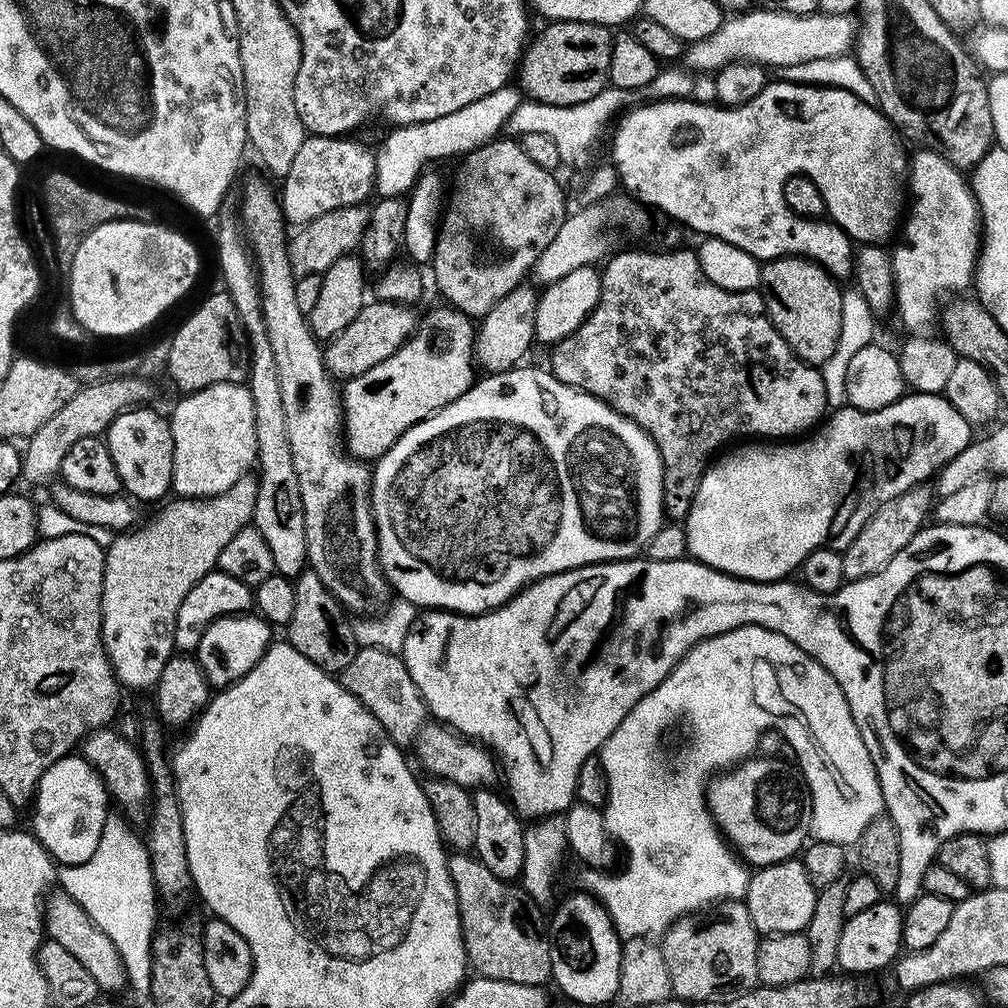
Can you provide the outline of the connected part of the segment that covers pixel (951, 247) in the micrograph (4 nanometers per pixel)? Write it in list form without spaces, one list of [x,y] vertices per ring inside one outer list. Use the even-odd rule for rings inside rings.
[[[916,150],[920,152],[911,153],[910,163],[908,166],[908,178],[906,181],[906,192],[910,199],[906,204],[906,215],[902,220],[902,227],[899,229],[898,237],[900,241],[896,244],[896,249],[892,248],[890,255],[893,266],[893,282],[895,284],[895,301],[894,301],[894,312],[900,315],[900,320],[909,329],[907,330],[912,334],[920,334],[928,328],[932,323],[936,324],[938,320],[938,307],[936,303],[939,302],[943,296],[948,296],[951,292],[964,292],[973,287],[974,277],[976,275],[976,262],[980,258],[980,246],[982,243],[982,221],[980,218],[980,203],[976,201],[976,196],[972,192],[971,183],[966,179],[965,173],[961,169],[955,168],[944,156],[940,155],[939,152],[931,150]]]

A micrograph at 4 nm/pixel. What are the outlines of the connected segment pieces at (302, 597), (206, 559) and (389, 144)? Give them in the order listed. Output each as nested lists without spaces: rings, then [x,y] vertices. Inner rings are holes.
[[[305,570],[295,577],[294,615],[286,625],[286,640],[294,646],[294,650],[298,650],[298,654],[302,654],[302,658],[310,658],[310,662],[314,662],[314,666],[323,672],[340,673],[350,666],[358,647],[352,625],[344,605],[336,601],[316,572]]]
[[[245,474],[226,490],[213,496],[185,496],[167,501],[148,521],[137,523],[135,528],[113,535],[112,544],[104,554],[104,589],[100,613],[102,614],[102,642],[108,660],[112,663],[112,672],[125,689],[155,689],[158,674],[162,674],[162,666],[174,654],[174,618],[178,614],[178,606],[182,606],[182,598],[190,594],[190,590],[207,572],[218,565],[218,554],[222,554],[222,546],[238,534],[238,530],[252,524],[254,502],[256,501],[257,477]]]
[[[509,86],[494,90],[494,94],[486,94],[486,98],[478,98],[478,102],[470,102],[470,106],[462,106],[454,114],[446,114],[446,118],[434,118],[421,124],[396,126],[376,153],[376,187],[377,197],[394,200],[407,197],[416,179],[420,177],[427,160],[440,160],[451,152],[467,154],[481,148],[490,140],[495,140],[504,131],[504,124],[515,108],[521,104],[522,92],[519,87]],[[424,164],[424,165],[423,165]]]

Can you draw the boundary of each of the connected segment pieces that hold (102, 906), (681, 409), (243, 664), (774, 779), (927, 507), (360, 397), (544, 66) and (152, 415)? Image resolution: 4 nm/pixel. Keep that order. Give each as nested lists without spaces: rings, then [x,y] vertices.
[[[109,818],[102,830],[98,850],[81,864],[61,867],[58,884],[63,891],[75,898],[110,934],[110,942],[118,946],[118,954],[128,975],[128,988],[136,991],[142,998],[150,990],[150,970],[152,969],[152,938],[157,923],[158,897],[156,885],[152,882],[152,871],[148,861],[145,841],[135,836],[133,825],[123,818]]]
[[[684,246],[677,247],[675,250],[664,251],[668,252],[620,252],[612,261],[609,259],[607,263],[603,265],[605,268],[602,268],[600,272],[600,301],[598,302],[598,306],[589,314],[586,322],[582,322],[582,326],[578,326],[578,330],[574,330],[574,334],[570,334],[566,338],[559,340],[557,344],[551,345],[552,365],[550,365],[550,371],[552,375],[557,376],[562,383],[570,385],[571,388],[578,388],[582,392],[588,392],[592,396],[596,396],[598,399],[604,401],[605,404],[610,405],[618,414],[626,417],[627,420],[635,422],[654,442],[654,446],[658,446],[658,454],[662,458],[662,466],[664,467],[664,507],[666,509],[666,516],[669,521],[680,522],[688,515],[688,511],[692,505],[692,499],[700,485],[700,479],[704,476],[704,471],[708,469],[710,461],[717,455],[716,448],[721,447],[720,449],[723,449],[725,447],[723,444],[726,443],[731,436],[744,436],[740,438],[796,438],[801,434],[807,433],[809,430],[815,429],[817,425],[825,419],[830,405],[826,398],[826,382],[824,381],[823,371],[821,371],[819,367],[802,362],[794,355],[790,350],[790,346],[780,337],[778,330],[770,322],[767,312],[764,311],[764,297],[759,291],[731,292],[730,290],[722,290],[722,286],[714,286],[714,282],[710,282],[710,278],[706,278],[706,274],[702,270],[700,260],[697,258],[695,251],[689,250],[689,252],[687,252]]]
[[[259,614],[223,616],[210,622],[210,626],[206,626],[206,634],[202,634],[202,642],[198,642],[194,653],[209,685],[219,690],[228,687],[229,684],[237,684],[242,677],[250,674],[250,670],[258,666],[268,647],[274,643],[272,632],[273,625]]]
[[[759,756],[719,773],[706,789],[706,807],[716,827],[749,866],[793,859],[812,831],[812,801],[803,775],[784,760]]]
[[[928,486],[911,488],[898,498],[878,506],[866,526],[858,530],[854,542],[842,549],[842,574],[845,581],[861,580],[870,574],[878,574],[878,570],[886,567],[894,554],[898,554],[898,550],[902,550],[902,546],[906,546],[906,542],[910,542],[910,538],[917,536],[921,528],[925,527],[933,508],[934,492]]]
[[[451,307],[436,308],[433,312],[423,313],[422,319],[417,323],[414,335],[403,344],[386,362],[378,362],[366,374],[356,376],[347,381],[342,388],[342,403],[344,405],[344,430],[346,448],[357,460],[375,462],[380,459],[398,438],[410,426],[422,422],[442,410],[450,402],[462,398],[472,389],[478,372],[474,367],[474,349],[476,347],[477,329],[473,321],[463,312]]]
[[[554,20],[543,26],[545,28],[537,36],[535,33],[531,37],[520,57],[518,84],[525,97],[554,106],[574,106],[609,87],[613,33],[605,25]]]
[[[137,406],[120,412],[112,419],[102,439],[114,458],[121,489],[133,501],[160,500],[172,492],[174,472],[174,438],[169,417],[148,406]]]

